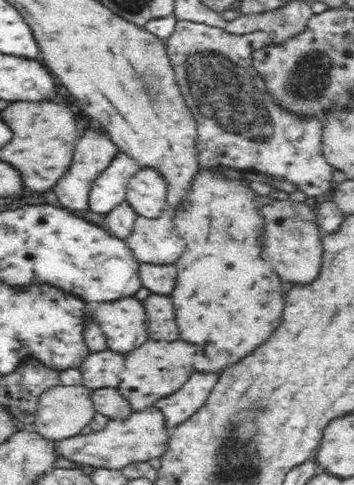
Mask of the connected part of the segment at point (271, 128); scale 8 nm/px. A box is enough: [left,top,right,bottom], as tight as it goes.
[163,21,336,202]

